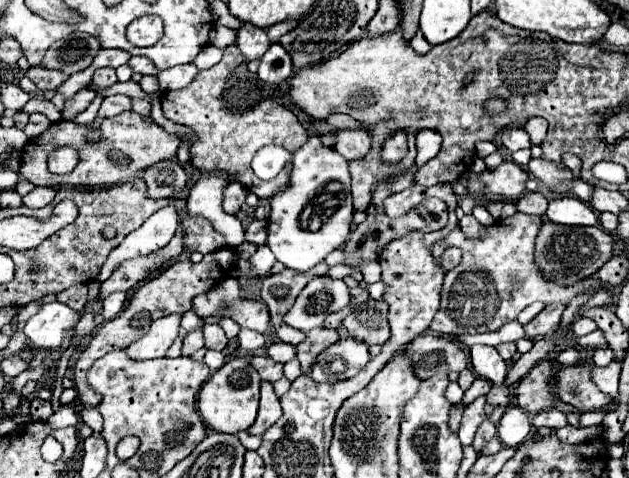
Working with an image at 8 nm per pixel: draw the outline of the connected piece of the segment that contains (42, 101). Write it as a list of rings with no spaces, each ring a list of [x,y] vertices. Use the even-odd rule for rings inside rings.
[[[42,96],[33,97],[27,102],[27,104],[21,109],[22,112],[29,114],[29,108],[38,108],[38,111],[33,113],[42,113],[50,120],[51,123],[55,123],[62,119],[60,111],[50,101]]]

